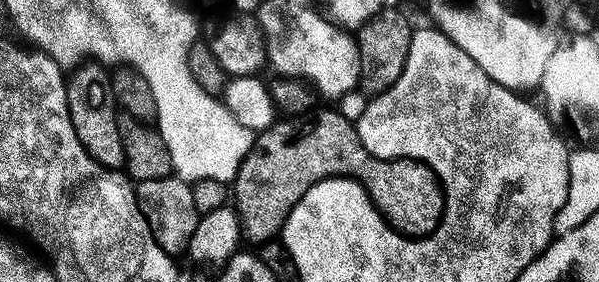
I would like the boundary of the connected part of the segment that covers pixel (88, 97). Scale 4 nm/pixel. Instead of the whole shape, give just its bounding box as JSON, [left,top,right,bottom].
[66,63,123,170]

